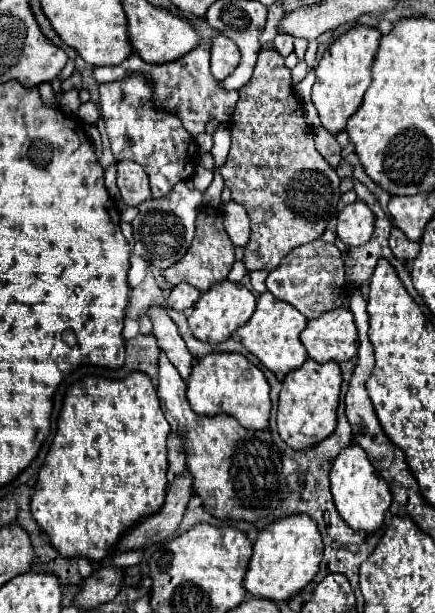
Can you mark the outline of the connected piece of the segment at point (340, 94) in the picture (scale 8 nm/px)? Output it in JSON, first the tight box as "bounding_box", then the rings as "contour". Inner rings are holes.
{"bounding_box":[313,25,379,135],"contour":[[[355,25],[327,47],[315,69],[317,81],[313,85],[313,105],[321,117],[323,127],[333,131],[333,135],[345,129],[347,119],[357,111],[367,87],[371,85],[369,67],[379,47],[379,37],[379,29],[369,25]]]}

